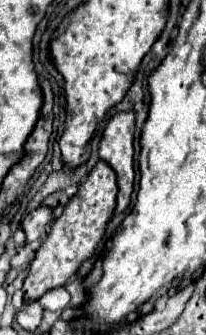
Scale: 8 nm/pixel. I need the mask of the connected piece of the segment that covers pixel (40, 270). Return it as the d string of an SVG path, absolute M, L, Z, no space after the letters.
M99 161L89 173L87 181L77 191L77 195L69 199L63 215L55 219L47 239L41 243L39 251L35 253L35 259L29 265L29 275L23 283L23 295L27 301L37 301L47 291L63 287L67 279L77 273L83 261L87 261L95 253L95 247L99 245L105 227L113 217L115 197L117 197L117 175L109 165L105 165L105 161Z

